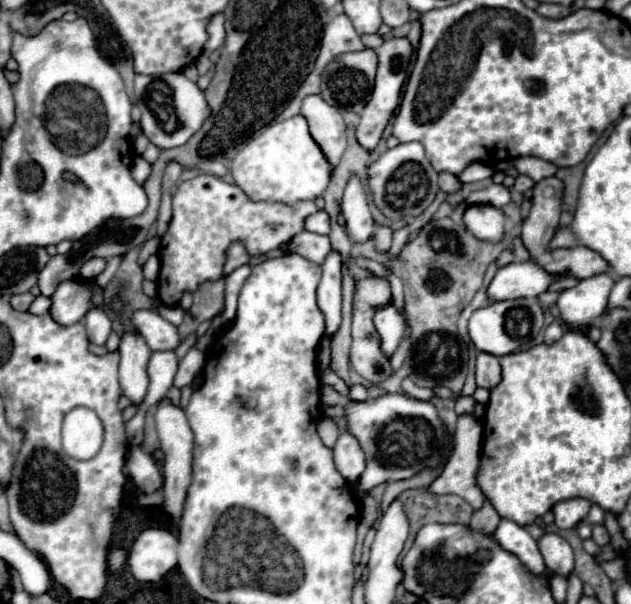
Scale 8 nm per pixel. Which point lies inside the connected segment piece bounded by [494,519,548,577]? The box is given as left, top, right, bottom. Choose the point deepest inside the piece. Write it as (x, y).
(515, 539)

